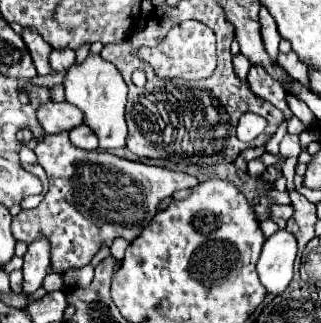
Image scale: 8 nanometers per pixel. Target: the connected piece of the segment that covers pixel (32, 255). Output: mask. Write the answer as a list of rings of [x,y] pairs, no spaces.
[[[37,238],[35,242],[31,242],[23,260],[25,260],[25,264],[23,264],[23,294],[29,294],[41,286],[43,278],[49,272],[49,266],[51,266],[49,240]]]

